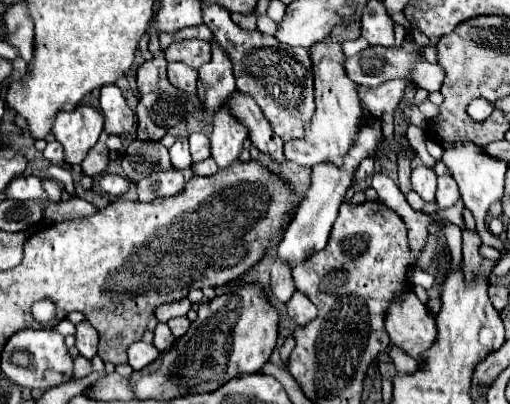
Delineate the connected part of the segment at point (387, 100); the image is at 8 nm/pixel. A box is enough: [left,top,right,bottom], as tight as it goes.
[358,80,408,154]

